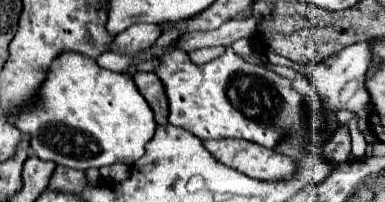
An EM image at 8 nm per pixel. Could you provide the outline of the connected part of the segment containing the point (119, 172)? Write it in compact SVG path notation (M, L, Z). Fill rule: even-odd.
M111 164L111 166L103 166L101 168L101 176L103 178L111 178L111 180L115 180L115 182L121 182L121 180L125 180L127 176L129 176L129 166L127 164Z

